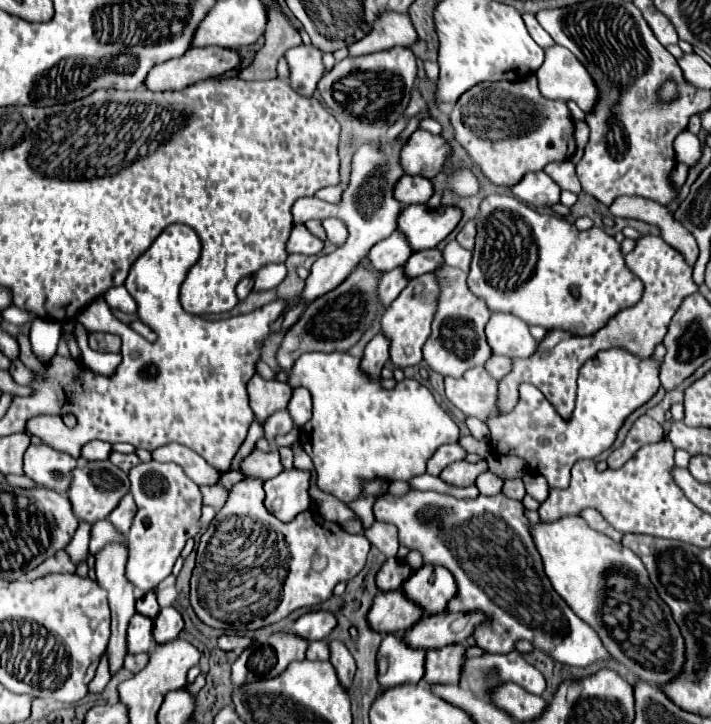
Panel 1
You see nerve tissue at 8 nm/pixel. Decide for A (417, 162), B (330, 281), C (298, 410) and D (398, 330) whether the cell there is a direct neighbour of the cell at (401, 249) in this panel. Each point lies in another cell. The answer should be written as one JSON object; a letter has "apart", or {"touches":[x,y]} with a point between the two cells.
{"A":"apart","B":{"touches":[378,242]},"C":"apart","D":"apart"}

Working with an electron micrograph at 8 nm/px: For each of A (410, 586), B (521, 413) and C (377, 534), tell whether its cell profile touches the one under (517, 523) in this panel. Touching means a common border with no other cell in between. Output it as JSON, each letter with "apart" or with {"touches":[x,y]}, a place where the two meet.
{"A":{"touches":[453,580]},"B":"apart","C":{"touches":[391,525]}}

